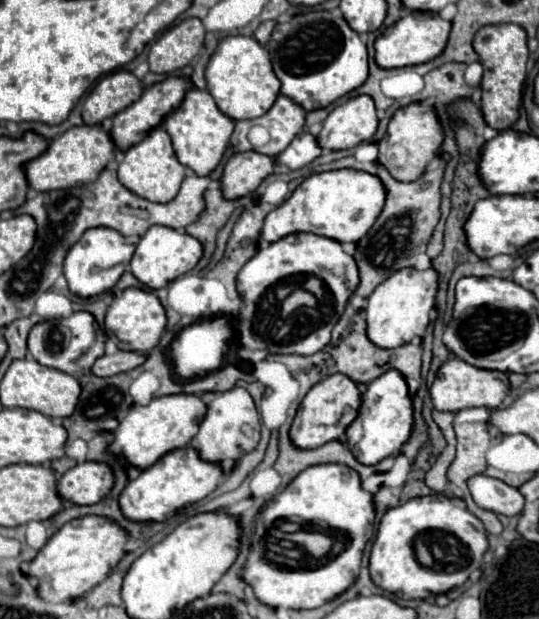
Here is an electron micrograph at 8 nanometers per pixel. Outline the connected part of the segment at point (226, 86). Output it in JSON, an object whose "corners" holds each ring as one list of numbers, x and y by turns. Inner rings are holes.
{"corners":[[228,35,218,43,214,55,206,65,206,83,220,111,234,121,256,119,264,115,280,91,280,81,272,71,266,49,254,37,244,35]]}

